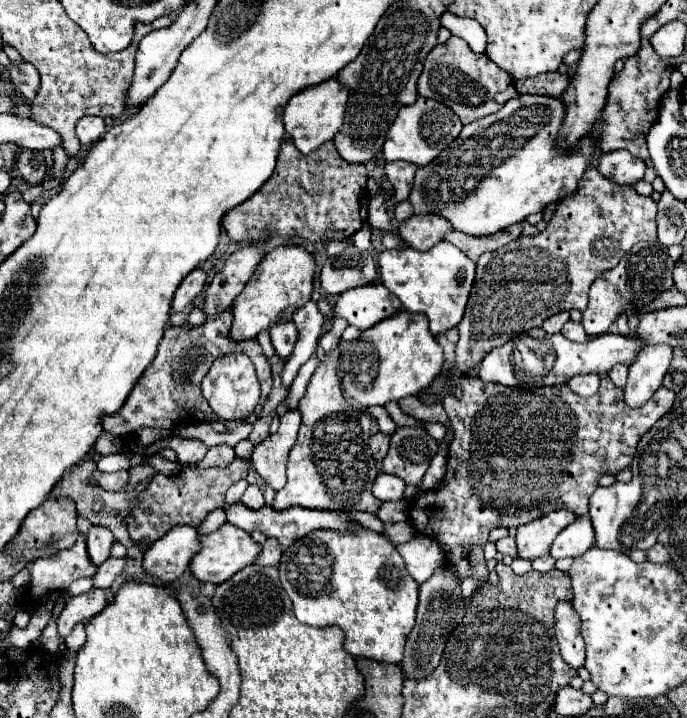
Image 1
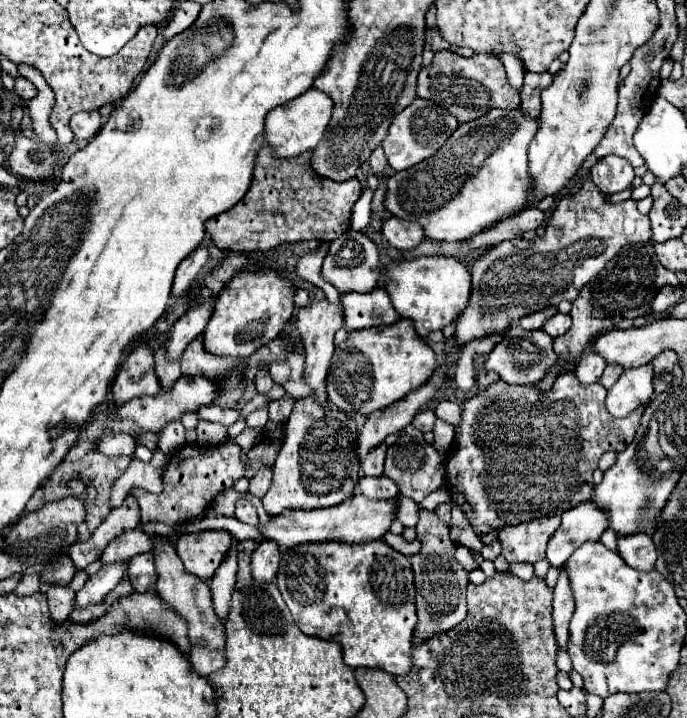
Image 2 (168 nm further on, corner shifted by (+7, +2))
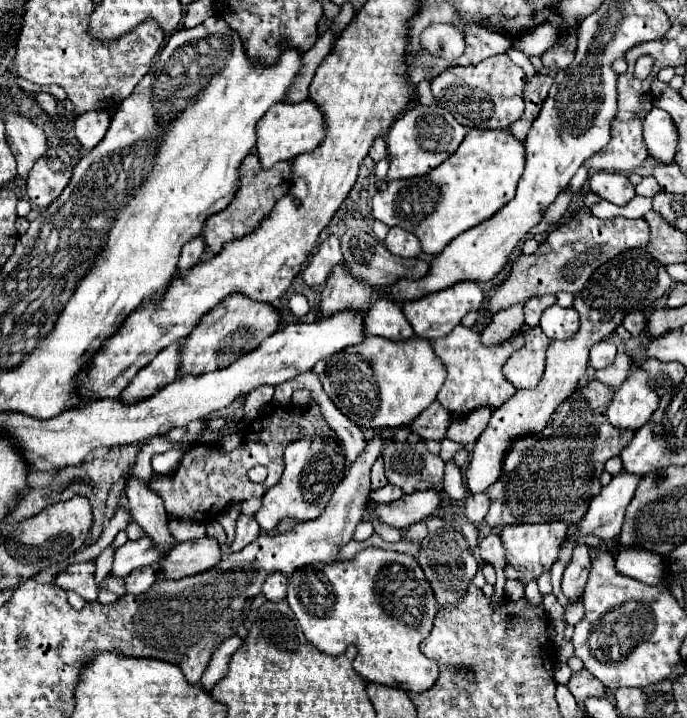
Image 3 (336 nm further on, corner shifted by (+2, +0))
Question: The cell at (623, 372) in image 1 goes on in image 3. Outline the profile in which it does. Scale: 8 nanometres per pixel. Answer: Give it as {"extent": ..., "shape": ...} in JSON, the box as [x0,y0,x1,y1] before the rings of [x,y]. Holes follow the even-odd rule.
{"extent":[596,352,630,388],"shape":[[[618,352],[618,356],[614,358],[614,362],[602,370],[596,370],[596,378],[602,382],[602,384],[608,384],[612,388],[618,388],[626,376],[628,376],[628,370],[630,370],[630,364],[628,364],[628,356],[624,352]]]}

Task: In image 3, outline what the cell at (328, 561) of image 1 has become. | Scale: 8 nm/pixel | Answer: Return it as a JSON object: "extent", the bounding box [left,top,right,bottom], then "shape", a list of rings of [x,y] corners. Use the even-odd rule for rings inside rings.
{"extent":[286,546,438,694],"shape":[[[368,546],[346,562],[340,560],[318,568],[306,566],[290,576],[286,600],[296,614],[306,640],[320,652],[340,656],[350,644],[358,648],[354,670],[362,680],[418,694],[432,688],[438,680],[438,664],[420,652],[420,642],[428,638],[434,628],[438,604],[434,590],[430,590],[430,584],[426,582],[426,576],[414,556]]]}

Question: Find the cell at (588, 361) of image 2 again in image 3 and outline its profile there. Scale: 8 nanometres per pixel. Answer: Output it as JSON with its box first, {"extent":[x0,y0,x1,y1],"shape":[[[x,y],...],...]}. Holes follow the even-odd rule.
{"extent":[590,340,616,370],"shape":[[[602,340],[602,342],[592,346],[592,350],[590,350],[590,364],[592,364],[592,368],[600,370],[600,368],[610,366],[614,356],[616,356],[616,344],[612,340]]]}

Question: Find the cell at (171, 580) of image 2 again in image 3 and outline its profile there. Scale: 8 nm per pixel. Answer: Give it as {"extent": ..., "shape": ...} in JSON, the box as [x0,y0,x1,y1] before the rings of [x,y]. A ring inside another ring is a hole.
{"extent":[126,474,174,552],"shape":[[[132,474],[126,476],[126,498],[132,518],[146,530],[146,536],[154,540],[158,550],[168,552],[174,546],[174,538],[168,530],[168,516],[162,498],[152,492],[146,482],[134,478]]]}

